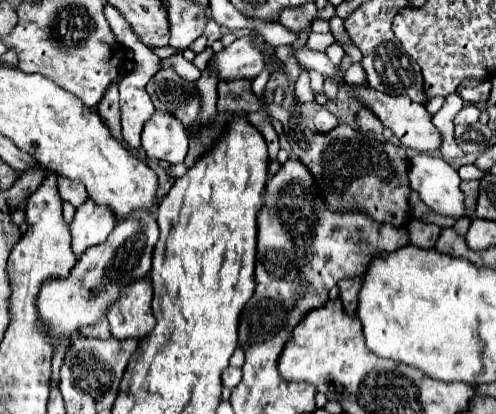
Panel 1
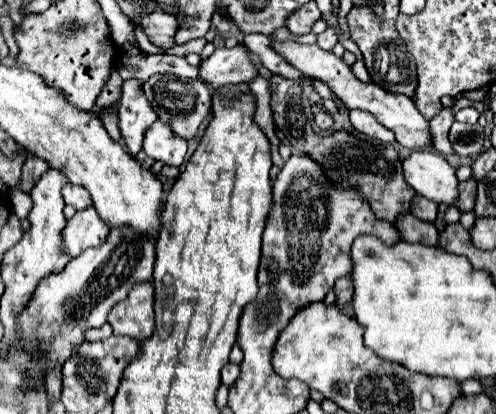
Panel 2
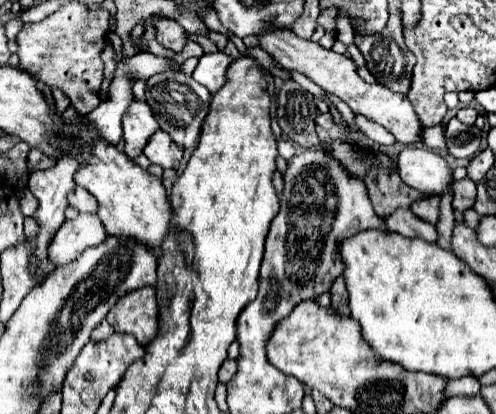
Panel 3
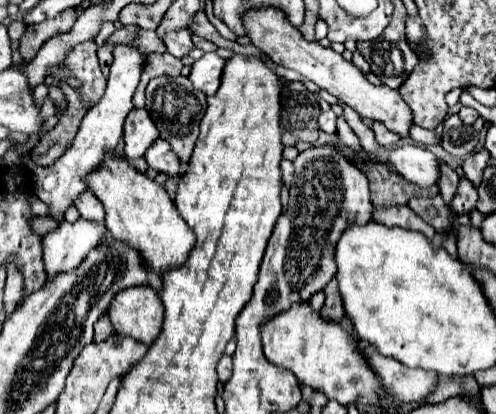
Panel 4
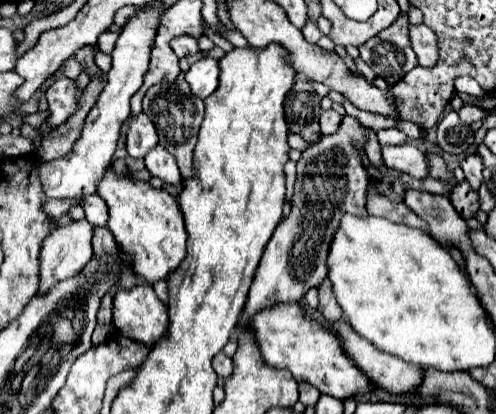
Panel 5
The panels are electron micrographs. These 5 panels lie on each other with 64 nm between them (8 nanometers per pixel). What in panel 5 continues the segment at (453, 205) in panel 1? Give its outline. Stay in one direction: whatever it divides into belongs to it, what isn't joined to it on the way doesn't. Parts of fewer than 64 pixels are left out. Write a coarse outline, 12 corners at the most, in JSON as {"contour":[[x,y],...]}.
{"contour":[[414,144],[382,146],[386,168],[424,180],[426,152]]}

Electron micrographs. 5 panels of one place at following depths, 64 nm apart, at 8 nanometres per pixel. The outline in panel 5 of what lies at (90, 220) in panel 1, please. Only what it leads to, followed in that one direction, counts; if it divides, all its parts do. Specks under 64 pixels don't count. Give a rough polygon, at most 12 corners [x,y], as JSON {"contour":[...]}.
{"contour":[[68,222],[46,236],[40,290],[76,276],[92,258],[94,226]]}

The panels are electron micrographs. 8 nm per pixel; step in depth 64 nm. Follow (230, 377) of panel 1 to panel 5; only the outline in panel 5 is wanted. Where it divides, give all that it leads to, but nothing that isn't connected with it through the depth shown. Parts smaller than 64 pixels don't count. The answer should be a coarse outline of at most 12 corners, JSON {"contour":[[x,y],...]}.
{"contour":[[224,352],[214,358],[218,376],[228,378],[232,374],[232,358]]}

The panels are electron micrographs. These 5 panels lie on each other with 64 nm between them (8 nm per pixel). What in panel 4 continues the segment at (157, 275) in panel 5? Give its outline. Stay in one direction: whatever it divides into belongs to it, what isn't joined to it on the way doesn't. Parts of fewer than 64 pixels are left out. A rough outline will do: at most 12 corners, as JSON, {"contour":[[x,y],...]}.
{"contour":[[114,152],[84,176],[114,240],[158,274],[196,236],[164,186]]}

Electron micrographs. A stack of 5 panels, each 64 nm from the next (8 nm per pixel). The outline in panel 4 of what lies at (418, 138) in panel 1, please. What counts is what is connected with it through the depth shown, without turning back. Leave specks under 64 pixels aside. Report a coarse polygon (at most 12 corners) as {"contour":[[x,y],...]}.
{"contour":[[282,12],[248,16],[248,36],[276,64],[410,136],[400,92],[370,84],[342,54],[306,42]]}

